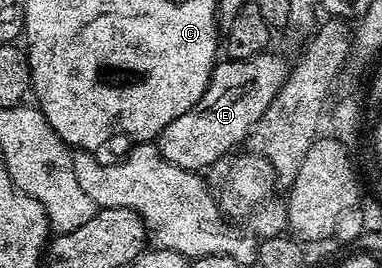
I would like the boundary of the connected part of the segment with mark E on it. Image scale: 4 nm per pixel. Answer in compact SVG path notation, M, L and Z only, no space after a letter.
M268 50L248 60L224 59L216 63L202 98L189 111L181 114L181 118L173 118L173 122L169 122L169 126L159 133L157 147L161 155L173 162L173 166L199 172L203 168L210 169L223 155L242 145L252 135L269 102L273 102L287 81L289 64L274 56L273 52Z

